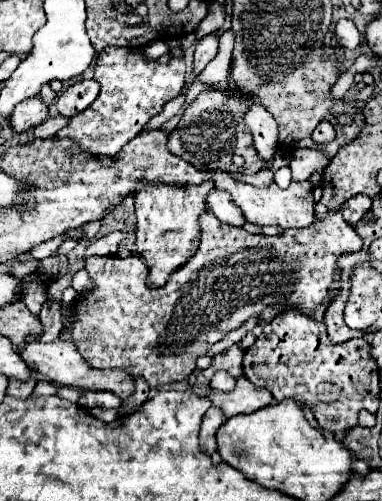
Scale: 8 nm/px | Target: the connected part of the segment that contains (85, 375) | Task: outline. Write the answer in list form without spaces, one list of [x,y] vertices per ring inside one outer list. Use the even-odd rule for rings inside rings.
[[[56,338],[50,344],[26,342],[20,356],[28,364],[30,370],[42,374],[50,382],[56,382],[56,384],[62,384],[62,386],[76,386],[76,388],[92,390],[92,392],[112,392],[122,400],[130,398],[134,394],[132,374],[128,374],[126,370],[96,370],[96,368],[88,366],[88,362],[76,350],[74,342],[68,342],[68,340],[62,340],[62,338]]]

